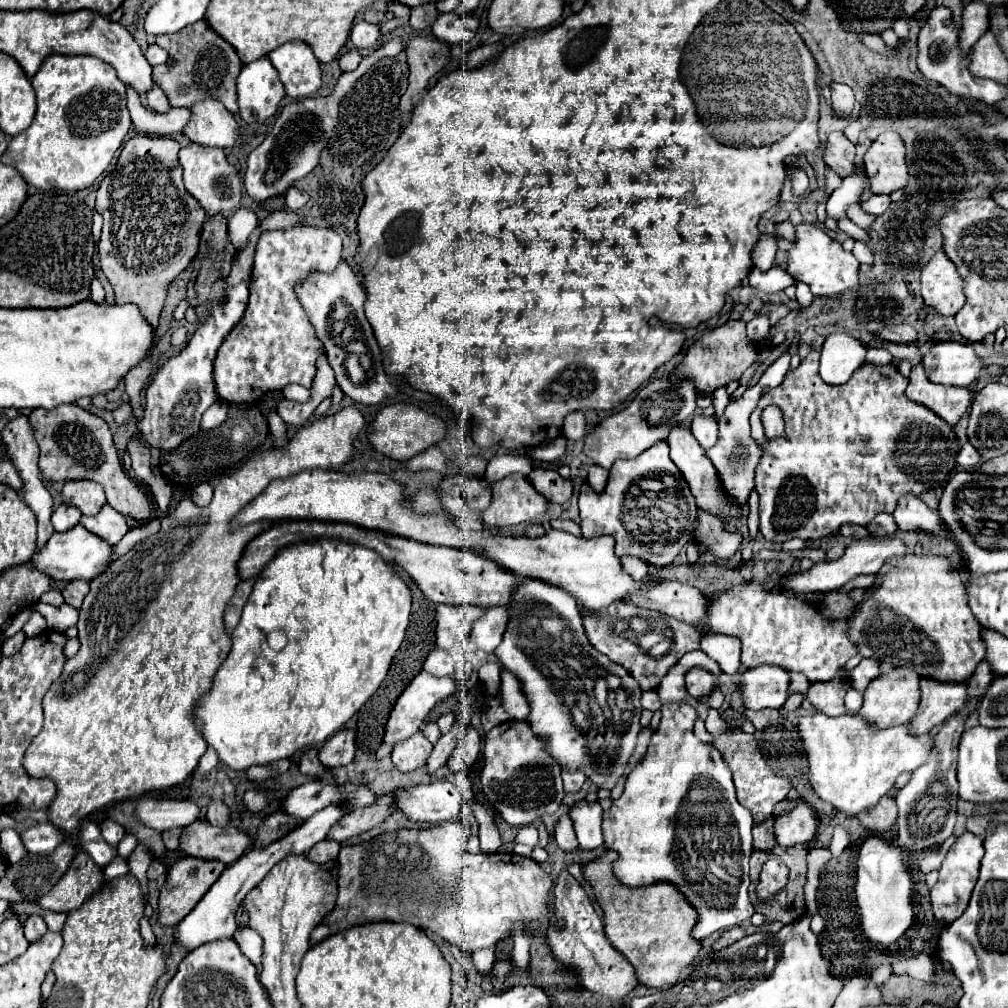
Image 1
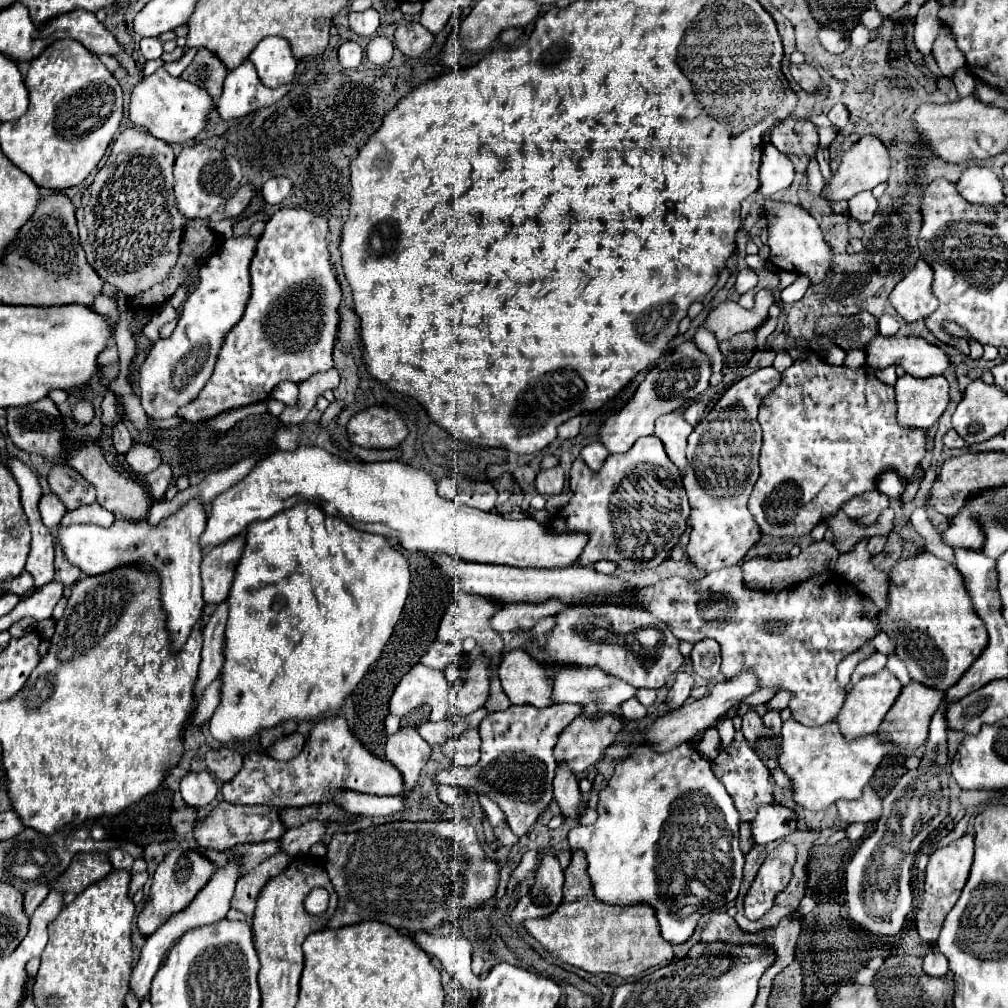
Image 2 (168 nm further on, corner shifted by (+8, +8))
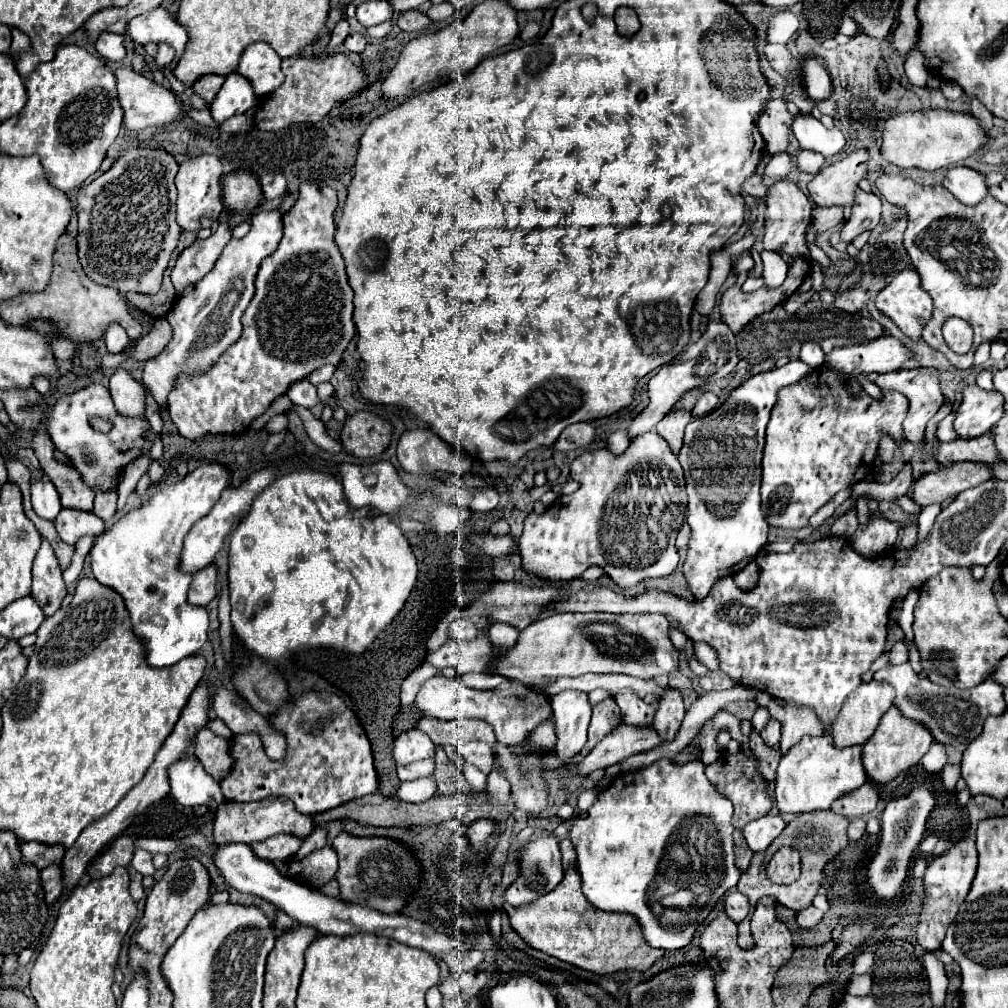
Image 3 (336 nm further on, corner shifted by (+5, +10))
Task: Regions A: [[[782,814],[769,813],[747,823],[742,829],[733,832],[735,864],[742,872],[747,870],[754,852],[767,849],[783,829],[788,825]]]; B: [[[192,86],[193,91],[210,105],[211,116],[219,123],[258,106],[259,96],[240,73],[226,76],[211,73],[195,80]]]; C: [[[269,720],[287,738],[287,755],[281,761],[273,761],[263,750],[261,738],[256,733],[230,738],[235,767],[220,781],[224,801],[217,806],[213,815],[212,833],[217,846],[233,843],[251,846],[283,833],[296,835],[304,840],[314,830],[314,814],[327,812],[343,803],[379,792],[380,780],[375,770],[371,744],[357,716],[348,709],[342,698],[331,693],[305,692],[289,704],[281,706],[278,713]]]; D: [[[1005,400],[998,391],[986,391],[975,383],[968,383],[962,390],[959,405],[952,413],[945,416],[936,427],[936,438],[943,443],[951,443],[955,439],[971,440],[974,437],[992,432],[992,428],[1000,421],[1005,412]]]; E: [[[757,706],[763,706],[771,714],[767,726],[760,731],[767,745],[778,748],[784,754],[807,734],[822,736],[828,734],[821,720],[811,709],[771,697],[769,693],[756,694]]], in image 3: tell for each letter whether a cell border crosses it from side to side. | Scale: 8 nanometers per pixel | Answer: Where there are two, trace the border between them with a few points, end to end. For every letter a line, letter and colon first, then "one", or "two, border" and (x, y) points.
A: two, border (742, 830), (744, 841), (754, 851)
B: two, border (225, 76), (218, 90), (210, 104)
C: two, border (224, 800), (247, 802), (269, 796), (283, 796), (300, 812), (311, 816)
D: two, border (954, 410), (955, 417), (952, 427), (959, 437)
E: two, border (771, 718), (773, 717), (780, 725), (778, 747)

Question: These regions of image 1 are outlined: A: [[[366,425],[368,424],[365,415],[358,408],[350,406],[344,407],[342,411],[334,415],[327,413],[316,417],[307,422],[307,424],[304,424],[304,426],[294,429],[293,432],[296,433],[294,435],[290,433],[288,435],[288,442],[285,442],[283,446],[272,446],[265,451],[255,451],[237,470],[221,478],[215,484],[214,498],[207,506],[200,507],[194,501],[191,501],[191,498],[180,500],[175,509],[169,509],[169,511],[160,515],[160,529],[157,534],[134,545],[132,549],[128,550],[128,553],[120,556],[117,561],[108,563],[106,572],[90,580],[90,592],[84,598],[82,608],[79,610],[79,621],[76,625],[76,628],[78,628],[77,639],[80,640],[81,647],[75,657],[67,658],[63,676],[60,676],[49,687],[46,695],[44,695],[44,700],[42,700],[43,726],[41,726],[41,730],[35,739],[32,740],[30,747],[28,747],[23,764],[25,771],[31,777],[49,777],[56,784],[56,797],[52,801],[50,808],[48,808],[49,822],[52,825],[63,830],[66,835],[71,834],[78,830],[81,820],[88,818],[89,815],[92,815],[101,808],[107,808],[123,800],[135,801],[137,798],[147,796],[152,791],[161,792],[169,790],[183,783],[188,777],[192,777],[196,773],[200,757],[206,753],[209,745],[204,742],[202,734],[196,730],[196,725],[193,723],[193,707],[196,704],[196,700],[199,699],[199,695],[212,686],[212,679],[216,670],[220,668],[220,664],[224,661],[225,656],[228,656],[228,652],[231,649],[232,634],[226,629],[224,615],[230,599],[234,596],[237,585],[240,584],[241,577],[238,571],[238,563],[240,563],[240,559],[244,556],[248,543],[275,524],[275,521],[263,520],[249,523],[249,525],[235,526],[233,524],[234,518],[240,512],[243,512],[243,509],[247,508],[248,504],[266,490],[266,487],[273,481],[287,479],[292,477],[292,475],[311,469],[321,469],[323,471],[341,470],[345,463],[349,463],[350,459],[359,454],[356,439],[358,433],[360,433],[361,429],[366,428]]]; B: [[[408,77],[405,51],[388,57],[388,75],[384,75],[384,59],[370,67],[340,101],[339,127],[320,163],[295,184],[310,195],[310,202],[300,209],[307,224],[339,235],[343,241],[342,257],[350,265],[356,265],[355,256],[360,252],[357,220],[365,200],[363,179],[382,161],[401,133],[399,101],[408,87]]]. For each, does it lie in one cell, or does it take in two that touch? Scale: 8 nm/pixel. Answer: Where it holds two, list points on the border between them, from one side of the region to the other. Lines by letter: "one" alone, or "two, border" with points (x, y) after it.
A: one
B: one

